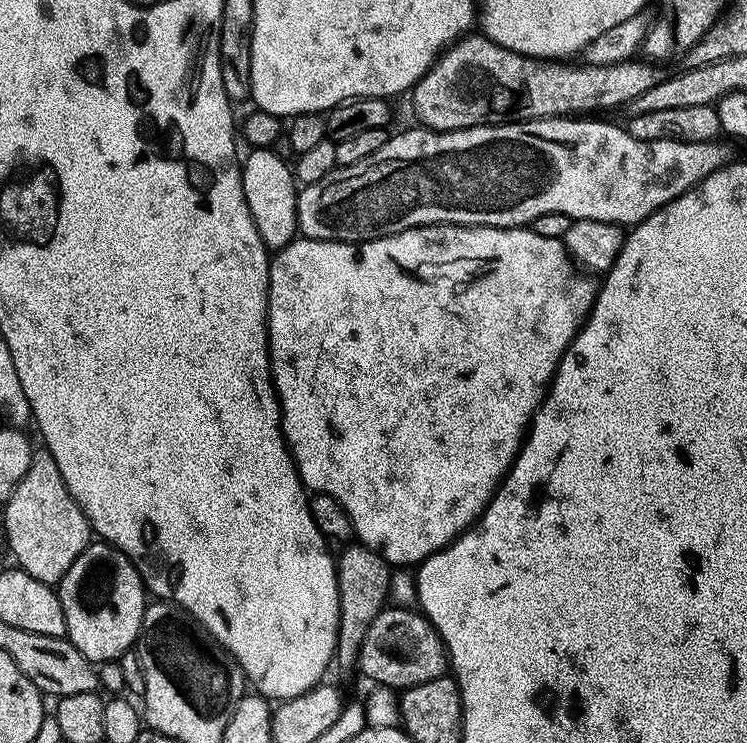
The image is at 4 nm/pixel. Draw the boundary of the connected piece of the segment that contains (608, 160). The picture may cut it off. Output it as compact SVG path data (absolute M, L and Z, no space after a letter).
M554 116L550 120L518 120L507 124L479 124L473 128L459 128L453 132L433 132L431 128L415 126L408 128L401 136L389 135L386 146L378 150L370 158L362 158L362 162L354 162L350 166L337 166L333 172L326 174L322 182L303 185L296 198L296 226L301 237L310 240L337 240L343 244L367 244L369 240L377 240L383 236L393 236L405 232L408 228L423 228L429 224L459 224L478 228L523 228L531 226L534 218L542 218L542 214L561 212L574 220L597 220L621 226L641 224L650 214L654 214L662 206L666 206L674 198L678 198L686 190L700 184L720 168L729 163L730 157L726 149L720 145L719 139L706 142L687 144L681 140L639 140L629 134L627 127L607 124L604 118L565 118Z

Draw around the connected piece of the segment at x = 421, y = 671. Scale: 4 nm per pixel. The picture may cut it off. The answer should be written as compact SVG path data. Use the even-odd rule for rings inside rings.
M385 607L371 622L359 650L359 670L373 683L393 690L413 688L447 675L448 655L432 624L419 611L395 607Z

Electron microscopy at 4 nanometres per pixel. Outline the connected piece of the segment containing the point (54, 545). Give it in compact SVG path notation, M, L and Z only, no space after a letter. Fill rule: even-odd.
M47 450L33 451L26 478L18 482L14 494L10 494L3 508L4 536L16 559L13 561L23 572L30 574L30 578L38 578L38 582L43 584L59 585L66 570L74 566L74 558L86 550L94 533L84 511L78 502L74 502L66 482L62 482L58 462L54 462Z

